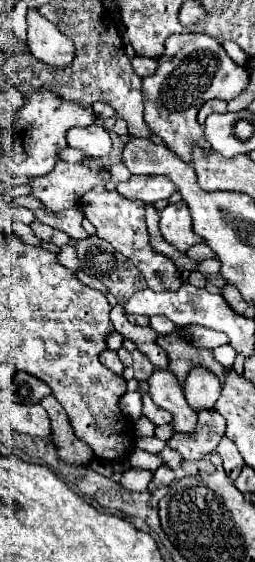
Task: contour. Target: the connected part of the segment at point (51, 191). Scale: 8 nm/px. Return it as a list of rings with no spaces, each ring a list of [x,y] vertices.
[[[59,161],[55,165],[55,169],[51,173],[47,173],[47,177],[31,177],[29,179],[29,187],[31,187],[31,197],[39,199],[47,211],[63,211],[69,207],[75,207],[83,193],[87,193],[87,189],[93,189],[95,185],[105,185],[107,181],[111,181],[111,171],[109,169],[89,169],[85,163],[65,163]]]

